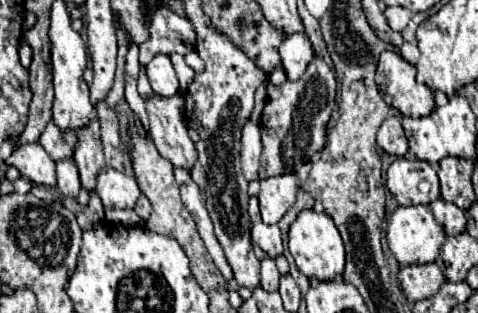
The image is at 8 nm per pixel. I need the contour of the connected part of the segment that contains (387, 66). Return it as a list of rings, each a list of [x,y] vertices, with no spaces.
[[[383,52],[379,58],[375,80],[383,92],[383,100],[397,108],[403,116],[421,118],[435,108],[433,92],[415,80],[417,70],[397,52]]]

